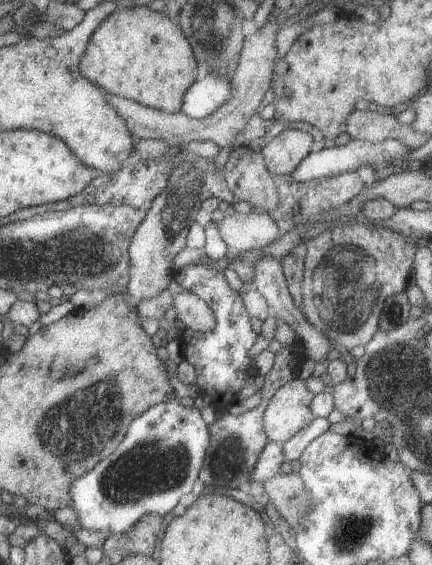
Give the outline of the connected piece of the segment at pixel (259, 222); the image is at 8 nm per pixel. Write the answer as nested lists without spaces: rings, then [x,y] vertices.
[[[229,211],[218,223],[217,230],[228,248],[241,252],[263,248],[281,236],[275,222],[265,212],[241,214]]]

